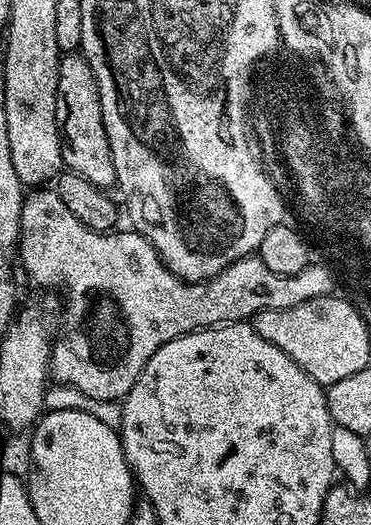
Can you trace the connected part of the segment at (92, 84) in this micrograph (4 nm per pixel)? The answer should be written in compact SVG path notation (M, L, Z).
M67 54L60 59L57 126L59 139L63 142L64 165L70 171L81 174L81 178L93 182L93 186L104 190L110 189L115 184L115 171L109 150L109 138L105 134L105 122L101 114L101 94L97 78L82 54Z

